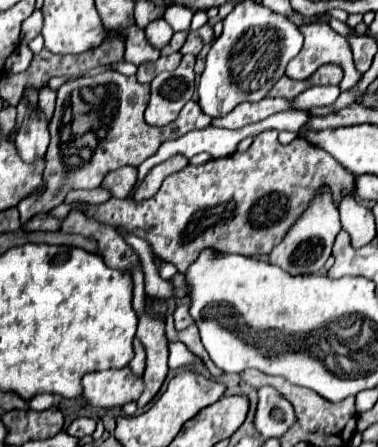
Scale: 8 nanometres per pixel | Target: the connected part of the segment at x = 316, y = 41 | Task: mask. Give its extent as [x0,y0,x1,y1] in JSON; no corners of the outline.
[286,23,360,92]

